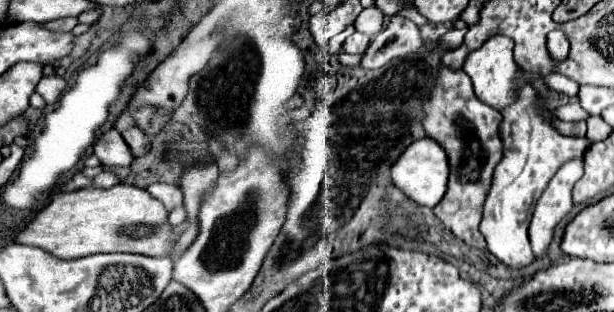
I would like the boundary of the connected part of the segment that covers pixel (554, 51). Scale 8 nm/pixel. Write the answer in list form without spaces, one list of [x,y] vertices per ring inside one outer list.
[[[554,30],[547,36],[547,48],[551,57],[556,60],[564,60],[569,52],[570,44],[565,34],[560,30]]]

